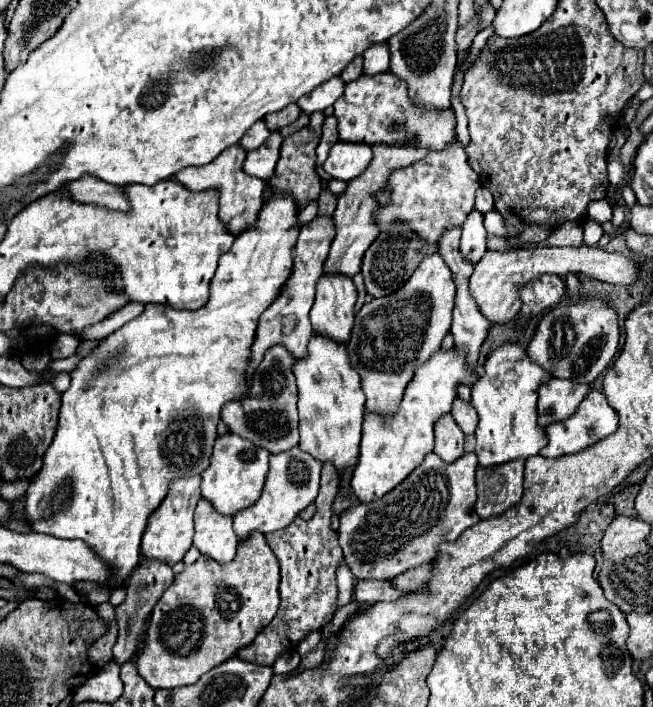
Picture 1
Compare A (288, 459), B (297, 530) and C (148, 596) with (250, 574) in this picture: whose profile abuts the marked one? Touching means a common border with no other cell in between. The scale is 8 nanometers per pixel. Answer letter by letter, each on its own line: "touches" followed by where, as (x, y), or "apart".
A: touches (252, 534)
B: touches (278, 591)
C: touches (157, 601)

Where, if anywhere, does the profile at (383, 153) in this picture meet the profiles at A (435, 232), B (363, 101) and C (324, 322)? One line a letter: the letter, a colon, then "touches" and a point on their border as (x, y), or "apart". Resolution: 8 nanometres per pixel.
A: touches (402, 167)
B: touches (401, 144)
C: touches (339, 274)

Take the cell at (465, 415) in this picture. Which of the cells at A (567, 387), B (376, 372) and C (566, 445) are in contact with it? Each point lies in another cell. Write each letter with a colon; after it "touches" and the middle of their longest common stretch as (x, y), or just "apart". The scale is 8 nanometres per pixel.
A: apart
B: apart
C: apart

